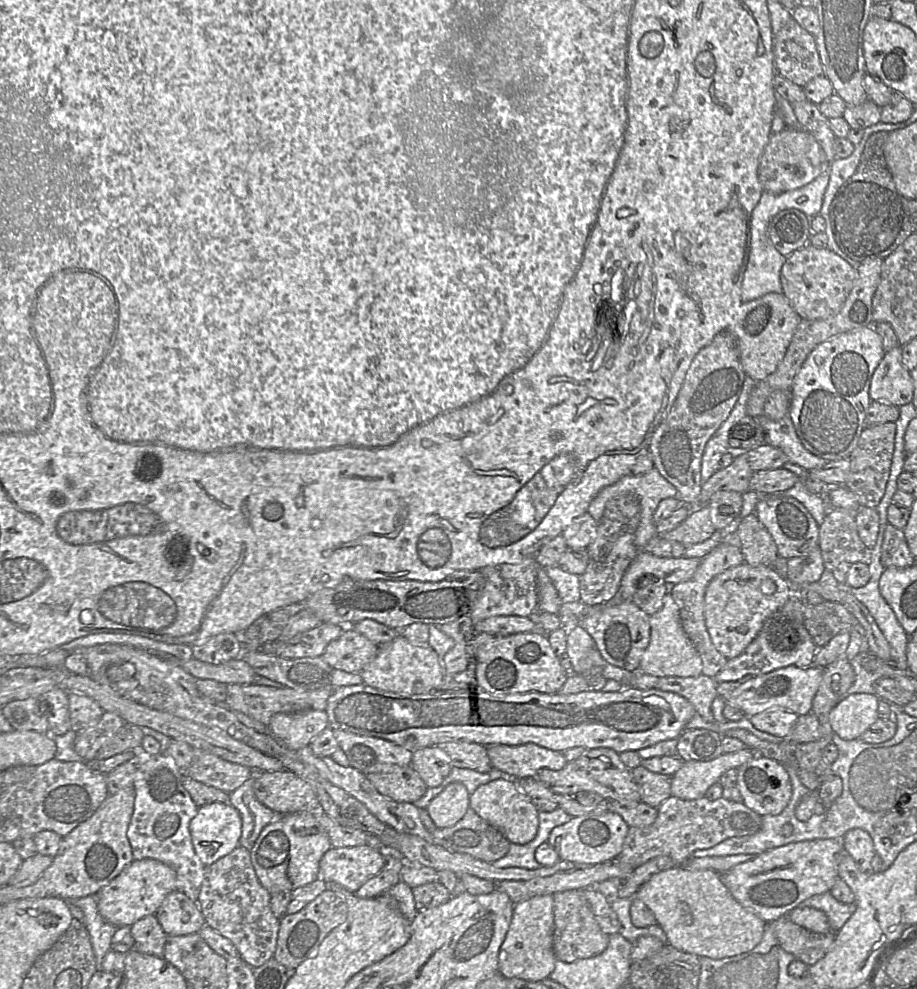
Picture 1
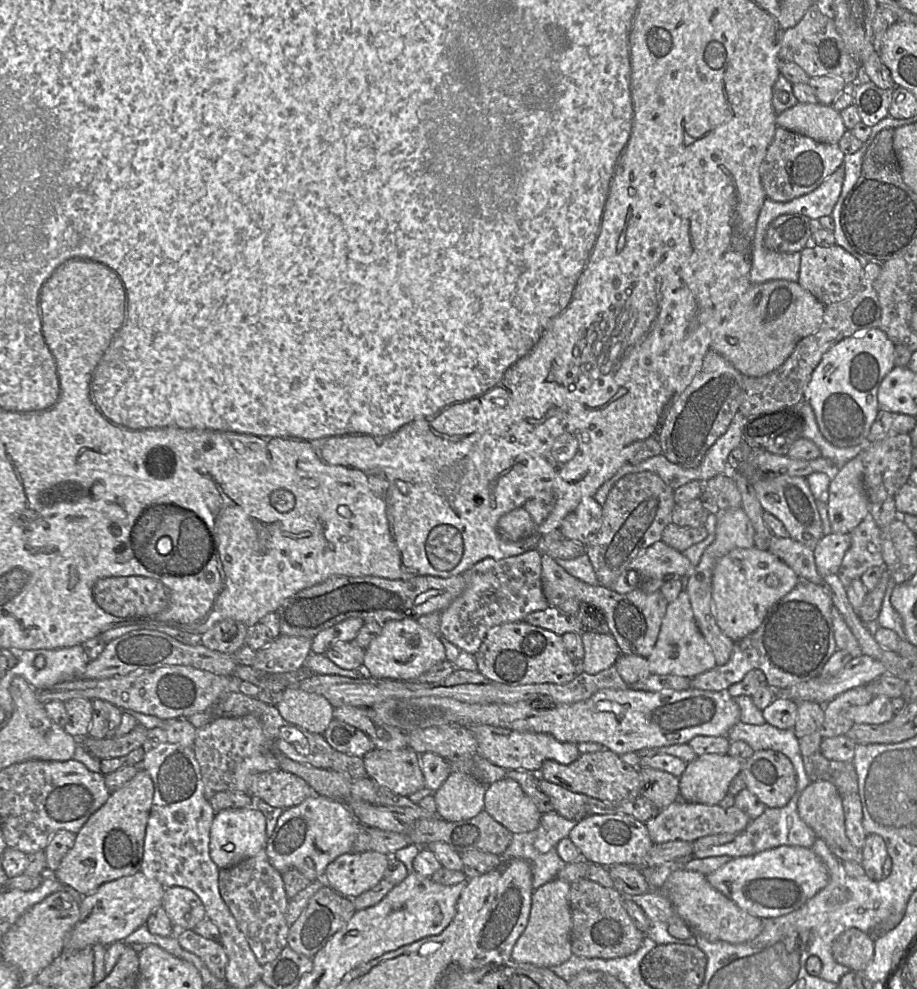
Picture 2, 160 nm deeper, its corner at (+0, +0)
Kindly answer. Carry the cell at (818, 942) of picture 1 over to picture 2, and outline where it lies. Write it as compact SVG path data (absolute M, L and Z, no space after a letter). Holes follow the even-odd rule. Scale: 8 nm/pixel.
M849 928L839 935L832 945L832 954L836 962L847 966L850 971L862 973L874 954L874 939L857 928Z

